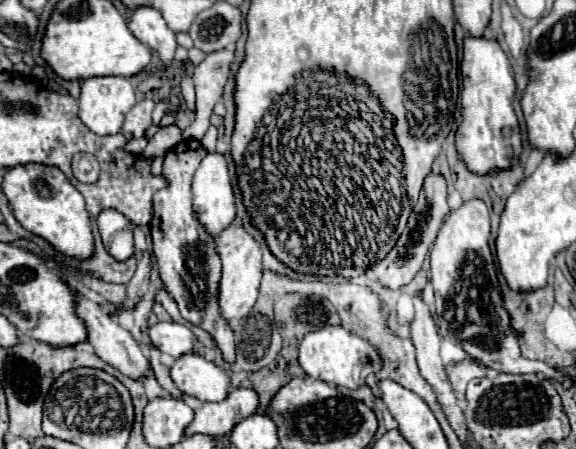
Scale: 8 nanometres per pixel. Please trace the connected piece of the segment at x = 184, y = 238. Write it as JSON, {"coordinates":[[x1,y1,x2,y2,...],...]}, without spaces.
{"coordinates":[[178,143,172,151,166,153,162,175,166,177,166,187,154,195,154,217,150,223,150,235,154,243,154,255,158,261,160,279,172,299,178,303,178,309,186,321,208,331,222,351,226,363,236,361,236,349,232,339,232,329,224,319,220,319,216,287,220,279,220,257,216,255,214,239,196,223,192,215,192,175,196,173,200,161,204,159,206,149,190,149,190,145]]}

